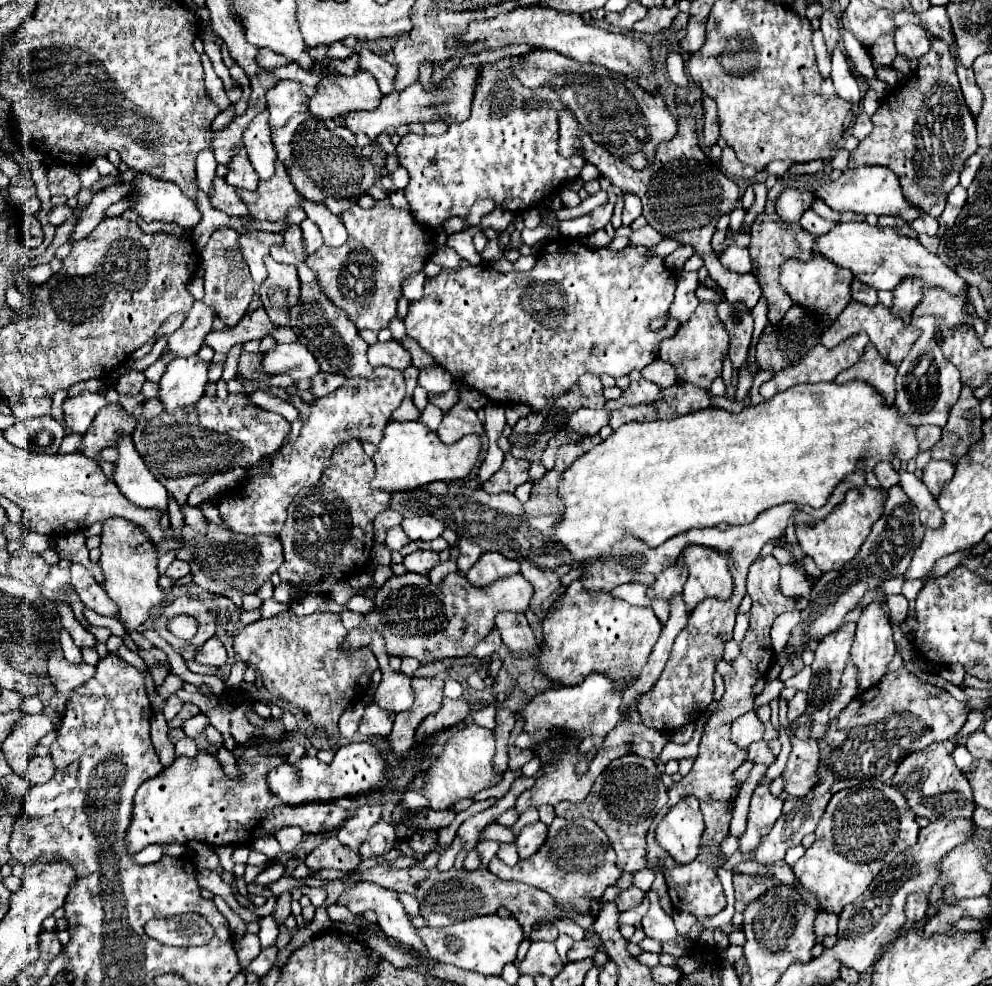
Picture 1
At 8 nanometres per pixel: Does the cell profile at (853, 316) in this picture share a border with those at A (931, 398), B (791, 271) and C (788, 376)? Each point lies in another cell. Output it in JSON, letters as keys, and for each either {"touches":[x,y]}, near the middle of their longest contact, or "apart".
{"A":{"touches":[909,350]},"B":{"touches":[841,311]},"C":{"touches":[846,338]}}

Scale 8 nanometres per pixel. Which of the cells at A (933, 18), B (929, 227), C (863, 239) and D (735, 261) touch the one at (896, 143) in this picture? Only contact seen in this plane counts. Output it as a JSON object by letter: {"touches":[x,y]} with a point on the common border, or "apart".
{"A":{"touches":[947,47]},"B":{"touches":[931,215]},"C":"apart","D":"apart"}

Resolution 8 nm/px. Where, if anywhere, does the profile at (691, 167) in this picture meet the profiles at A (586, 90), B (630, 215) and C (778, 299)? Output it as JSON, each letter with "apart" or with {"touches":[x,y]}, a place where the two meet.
{"A":{"touches":[591,137]},"B":{"touches":[637,197]},"C":{"touches":[759,282]}}

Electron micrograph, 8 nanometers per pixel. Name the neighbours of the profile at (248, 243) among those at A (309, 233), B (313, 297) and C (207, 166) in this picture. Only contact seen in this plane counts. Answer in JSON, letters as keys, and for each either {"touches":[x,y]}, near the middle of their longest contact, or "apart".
{"A":"apart","B":"apart","C":"apart"}

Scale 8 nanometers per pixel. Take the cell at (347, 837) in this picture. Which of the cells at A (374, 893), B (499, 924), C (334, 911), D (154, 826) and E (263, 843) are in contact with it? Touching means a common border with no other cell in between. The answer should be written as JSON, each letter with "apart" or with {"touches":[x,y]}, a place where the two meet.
{"A":"apart","B":"apart","C":"apart","D":{"touches":[342,824]},"E":"apart"}

